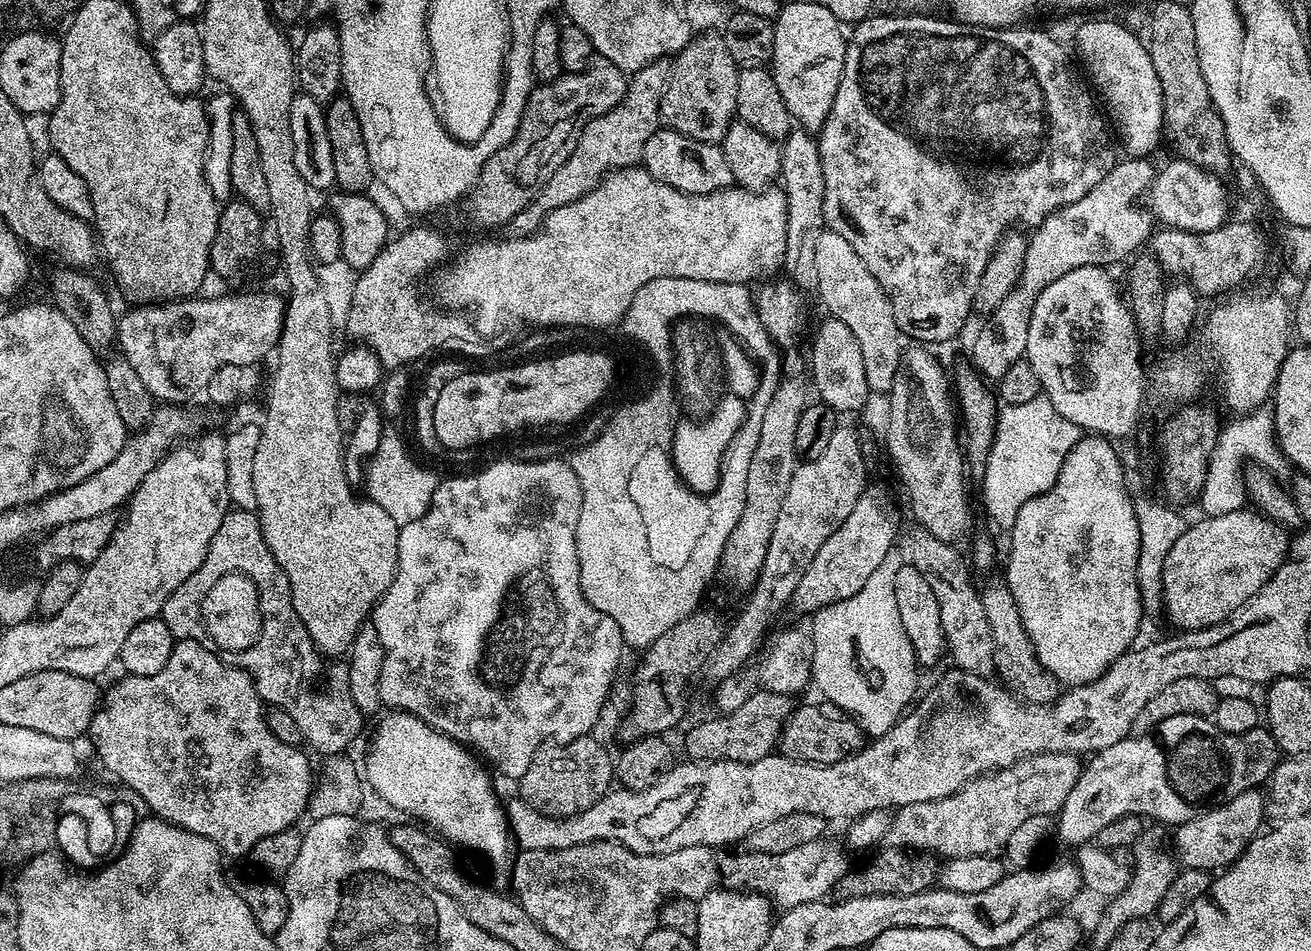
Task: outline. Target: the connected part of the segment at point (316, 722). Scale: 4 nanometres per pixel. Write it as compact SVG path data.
M230 510L218 526L218 534L208 547L206 558L170 598L166 598L162 619L170 626L176 640L204 641L205 627L201 625L202 590L208 589L217 581L219 573L231 569L244 569L260 579L268 592L270 623L265 629L264 640L256 648L245 651L243 656L234 658L233 666L243 668L252 681L265 705L275 706L286 711L298 722L303 743L309 749L317 748L321 757L327 758L343 753L356 740L360 727L366 724L366 718L354 704L350 694L350 674L347 663L336 658L326 658L310 638L302 618L294 610L290 582L278 566L274 554L266 546L260 529L260 517L256 512Z

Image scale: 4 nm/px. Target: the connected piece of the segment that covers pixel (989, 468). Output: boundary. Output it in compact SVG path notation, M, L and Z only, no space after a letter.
M1043 394L1038 398L1030 398L1030 402L1004 404L996 417L996 437L986 458L986 474L982 477L984 506L993 522L1001 524L1004 530L1011 529L1023 504L1054 486L1058 470L1062 470L1062 462L1066 462L1066 454L1070 454L1072 447L1080 441L1081 435L1081 428L1074 422L1062 418L1062 414L1054 410L1048 397Z

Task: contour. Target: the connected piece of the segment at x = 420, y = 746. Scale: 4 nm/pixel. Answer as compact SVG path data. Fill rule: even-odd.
M399 710L386 715L372 738L366 754L367 761L362 764L367 787L372 787L390 807L405 812L408 815L405 817L427 826L444 838L448 838L452 832L450 840L453 845L461 844L472 852L481 852L494 867L507 869L514 856L514 837L508 826L505 805L502 800L500 804L500 796L488 777L489 769L467 745L452 740L444 732L434 730L416 715ZM448 819L452 819L452 828L447 824Z

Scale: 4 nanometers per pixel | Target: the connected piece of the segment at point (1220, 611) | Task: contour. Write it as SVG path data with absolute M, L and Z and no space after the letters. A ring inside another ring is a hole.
M1239 508L1230 514L1205 515L1197 524L1189 523L1182 538L1170 546L1164 567L1163 611L1177 624L1177 629L1193 632L1228 620L1245 602L1254 598L1258 590L1289 559L1289 529L1283 528L1255 510Z

